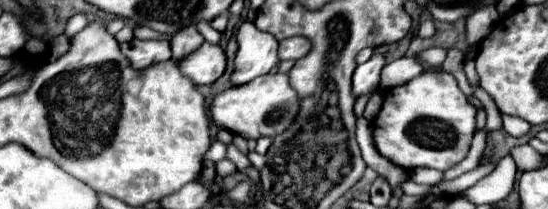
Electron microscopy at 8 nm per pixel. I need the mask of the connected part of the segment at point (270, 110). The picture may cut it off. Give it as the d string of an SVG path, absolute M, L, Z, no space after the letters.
M268 73L250 81L248 85L230 87L224 93L220 93L210 105L210 115L220 129L228 129L246 139L260 139L260 137L276 137L282 131L286 131L296 119L298 109L300 109L300 97L292 89L288 73Z

